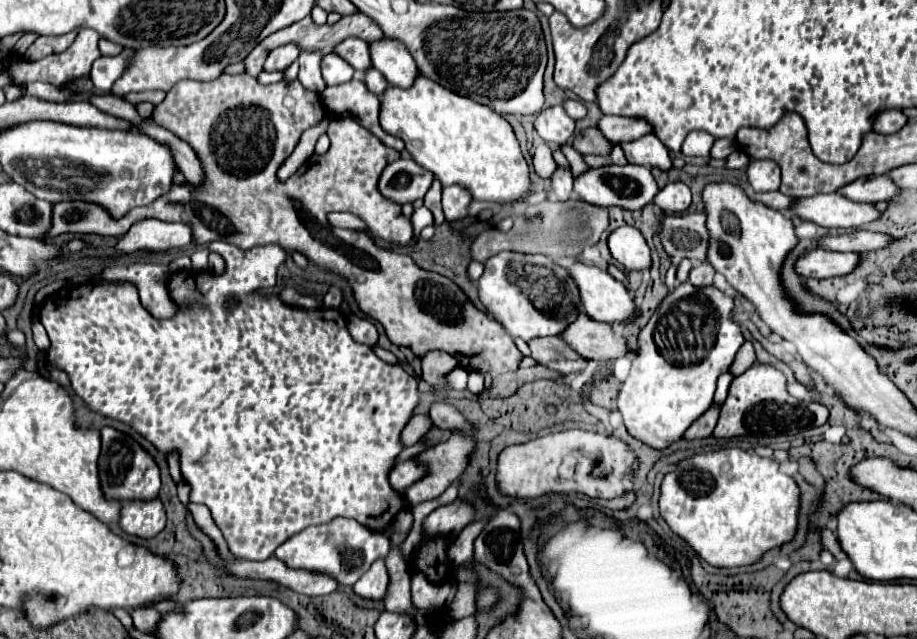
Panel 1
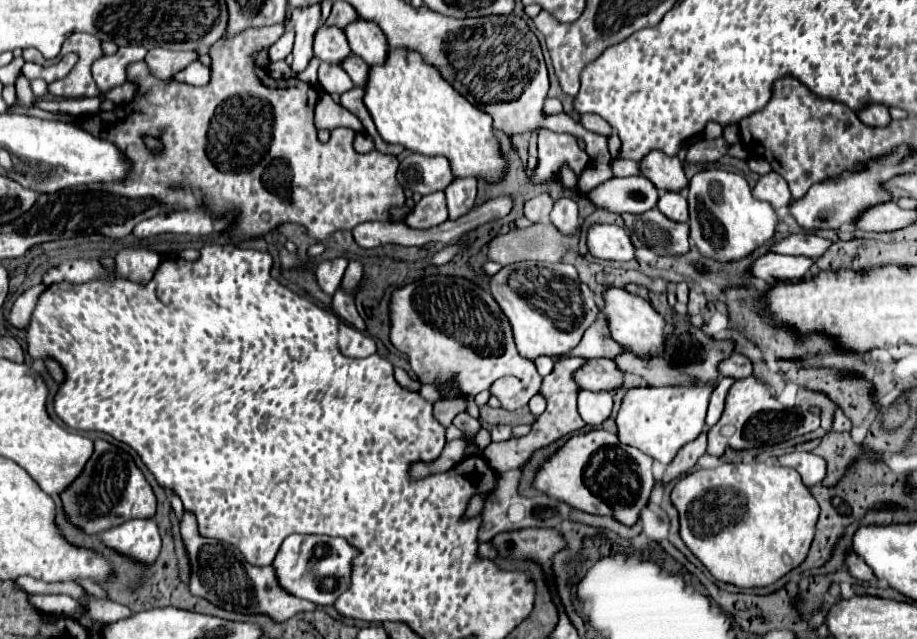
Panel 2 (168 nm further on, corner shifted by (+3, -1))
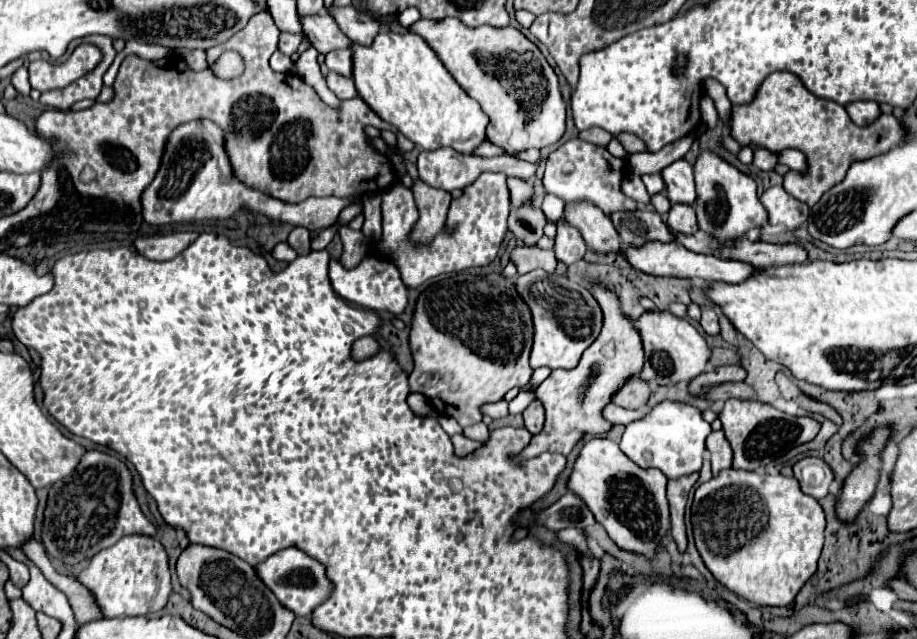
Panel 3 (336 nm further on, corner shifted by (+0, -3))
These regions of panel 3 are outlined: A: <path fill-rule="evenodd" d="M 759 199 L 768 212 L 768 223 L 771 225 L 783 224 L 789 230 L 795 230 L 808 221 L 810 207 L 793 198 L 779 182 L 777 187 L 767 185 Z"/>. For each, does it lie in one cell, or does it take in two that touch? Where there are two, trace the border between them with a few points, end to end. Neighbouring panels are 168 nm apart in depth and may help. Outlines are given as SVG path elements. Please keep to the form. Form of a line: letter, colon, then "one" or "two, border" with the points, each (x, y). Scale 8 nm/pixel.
A: one

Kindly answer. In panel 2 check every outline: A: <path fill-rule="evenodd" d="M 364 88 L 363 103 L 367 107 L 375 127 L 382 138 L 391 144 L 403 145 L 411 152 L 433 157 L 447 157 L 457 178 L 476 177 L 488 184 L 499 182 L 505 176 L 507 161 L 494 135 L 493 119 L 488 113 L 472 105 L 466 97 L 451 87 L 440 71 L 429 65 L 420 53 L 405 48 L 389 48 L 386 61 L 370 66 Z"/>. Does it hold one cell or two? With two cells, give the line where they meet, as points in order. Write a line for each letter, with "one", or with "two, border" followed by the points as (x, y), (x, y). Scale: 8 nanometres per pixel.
A: one

